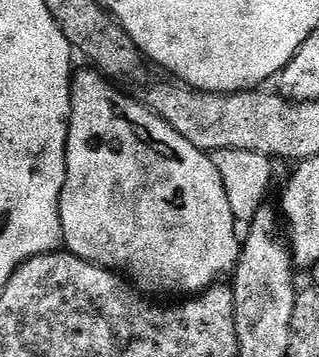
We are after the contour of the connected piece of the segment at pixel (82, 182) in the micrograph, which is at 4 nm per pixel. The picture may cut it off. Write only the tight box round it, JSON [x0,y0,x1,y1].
[60,71,242,298]

